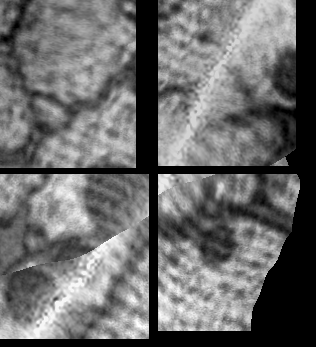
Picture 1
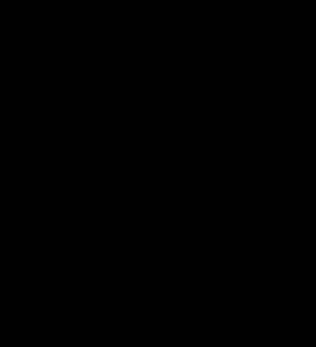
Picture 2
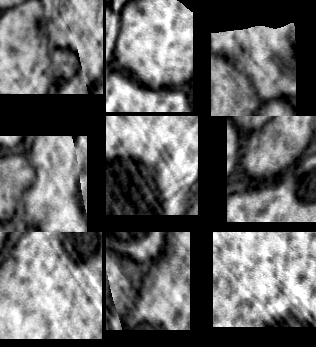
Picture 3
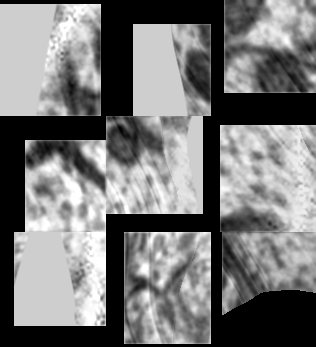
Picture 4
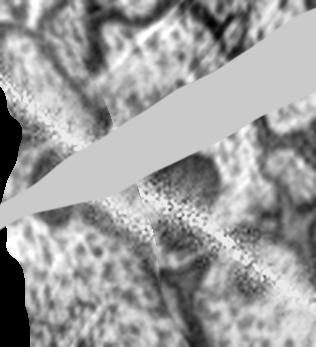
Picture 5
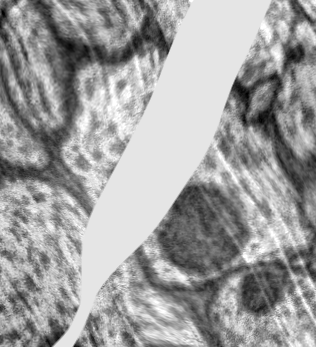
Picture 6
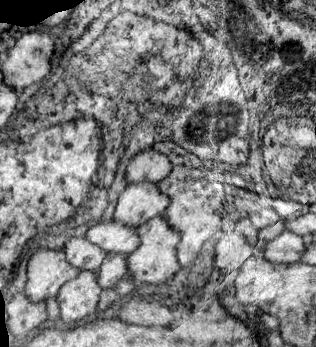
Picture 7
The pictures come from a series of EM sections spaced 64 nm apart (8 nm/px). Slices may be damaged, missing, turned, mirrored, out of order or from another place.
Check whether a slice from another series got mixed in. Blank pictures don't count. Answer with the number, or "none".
7

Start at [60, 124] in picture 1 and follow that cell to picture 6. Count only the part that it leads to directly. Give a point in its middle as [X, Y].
[261, 96]

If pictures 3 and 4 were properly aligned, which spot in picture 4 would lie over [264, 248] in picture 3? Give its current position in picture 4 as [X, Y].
[260, 142]

